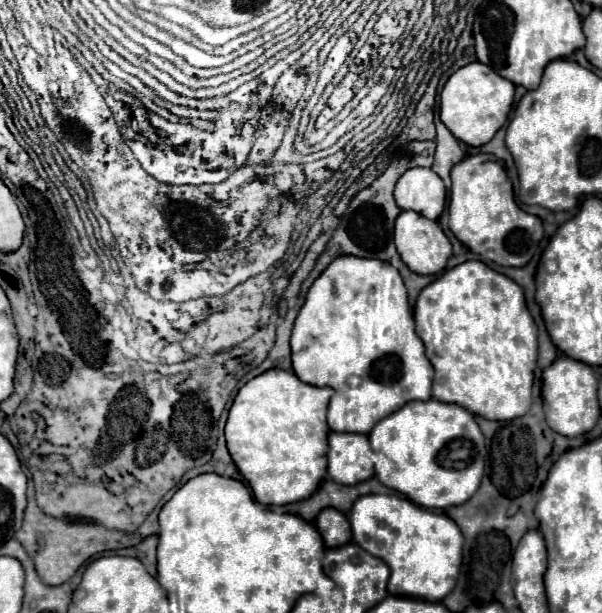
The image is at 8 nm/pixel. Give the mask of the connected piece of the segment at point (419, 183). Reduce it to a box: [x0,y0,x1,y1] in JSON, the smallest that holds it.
[394,168,446,220]

